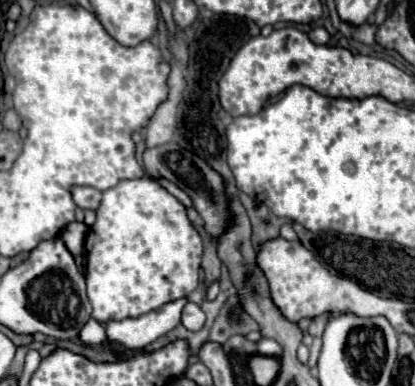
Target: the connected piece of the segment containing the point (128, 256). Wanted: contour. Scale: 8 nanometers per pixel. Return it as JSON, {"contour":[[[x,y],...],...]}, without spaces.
{"contour":[[[149,177],[119,181],[115,187],[103,193],[101,205],[97,209],[97,221],[89,229],[85,241],[85,279],[87,297],[93,307],[93,319],[107,323],[111,319],[139,317],[165,303],[187,297],[199,285],[203,243],[199,233],[187,219],[185,207],[177,201],[165,187]]]}

